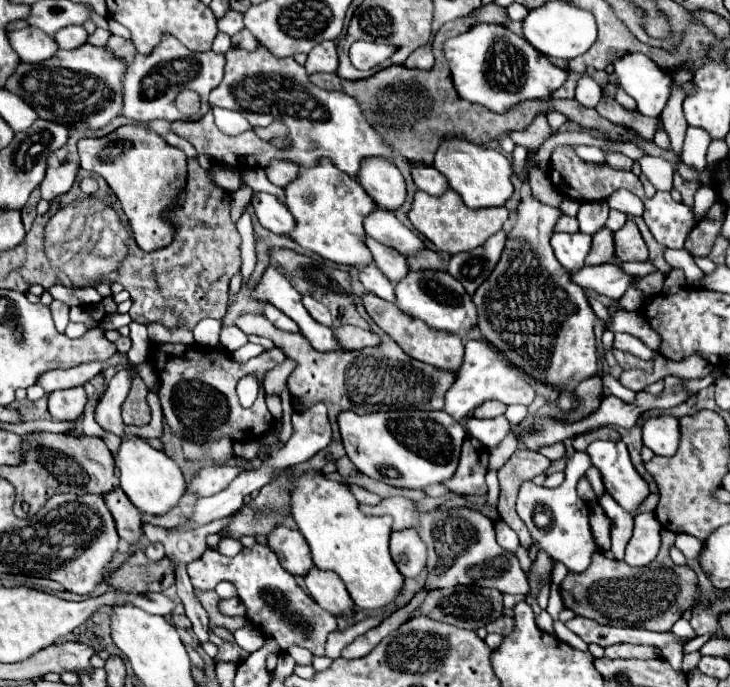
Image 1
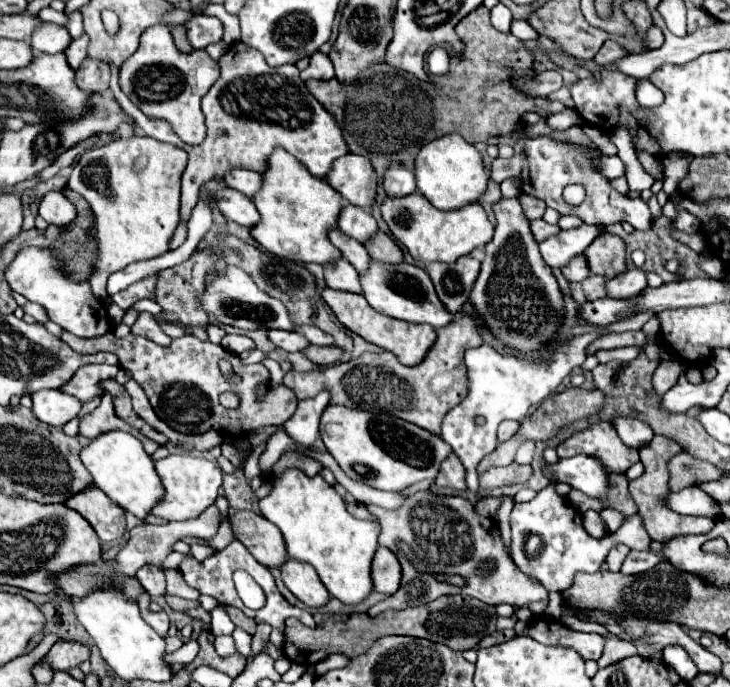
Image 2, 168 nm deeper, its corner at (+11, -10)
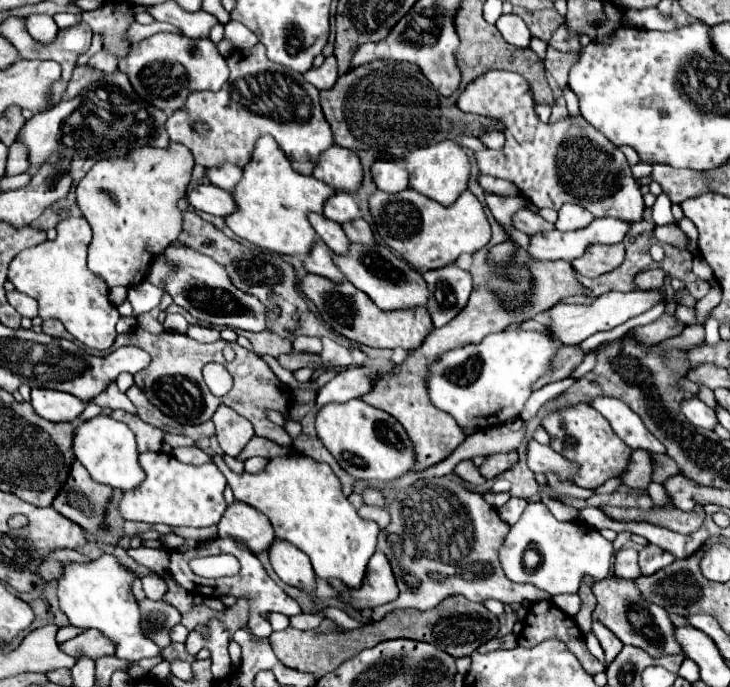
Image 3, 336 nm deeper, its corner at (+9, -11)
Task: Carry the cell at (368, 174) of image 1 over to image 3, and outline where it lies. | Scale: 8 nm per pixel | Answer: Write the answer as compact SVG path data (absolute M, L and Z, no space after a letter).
M332 145L318 157L312 177L324 181L332 189L354 193L362 185L362 165L354 151Z

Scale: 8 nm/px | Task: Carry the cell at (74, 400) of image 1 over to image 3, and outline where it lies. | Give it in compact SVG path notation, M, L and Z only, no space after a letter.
M32 389L30 399L34 411L48 421L76 421L84 411L86 403L70 393L54 389Z

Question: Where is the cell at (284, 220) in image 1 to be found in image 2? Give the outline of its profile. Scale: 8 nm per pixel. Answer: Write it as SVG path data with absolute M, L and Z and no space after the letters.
M222 188L214 192L214 202L222 210L222 214L232 222L238 222L246 228L252 228L256 222L260 222L260 212L252 206L252 198L240 194L238 190Z

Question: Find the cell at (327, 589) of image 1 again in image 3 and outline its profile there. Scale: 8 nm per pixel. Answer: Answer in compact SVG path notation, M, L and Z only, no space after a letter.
M276 537L268 549L268 555L272 569L284 583L304 591L314 591L316 573L312 569L310 559L298 547Z

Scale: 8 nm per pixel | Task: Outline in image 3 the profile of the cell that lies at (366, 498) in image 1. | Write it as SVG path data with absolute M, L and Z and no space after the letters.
M362 505L358 509L358 513L364 517L364 519L372 519L380 525L380 529L384 529L388 523L390 523L390 513L386 507L370 507L370 505Z

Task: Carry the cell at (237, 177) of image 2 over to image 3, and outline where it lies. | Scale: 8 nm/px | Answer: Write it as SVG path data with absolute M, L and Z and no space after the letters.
M222 163L218 167L206 169L206 177L210 179L212 185L218 185L220 189L232 191L234 185L242 179L242 167L232 165L232 163Z

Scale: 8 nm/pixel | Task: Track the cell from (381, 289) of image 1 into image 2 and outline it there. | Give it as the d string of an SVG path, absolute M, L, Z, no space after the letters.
M340 258L338 262L328 262L324 266L324 278L326 278L326 284L330 288L334 288L334 290L356 292L356 294L364 292L364 290L360 290L360 276L358 276L358 272L344 258Z

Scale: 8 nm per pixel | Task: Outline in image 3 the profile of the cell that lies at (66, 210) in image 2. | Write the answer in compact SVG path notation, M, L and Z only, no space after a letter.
M70 217L62 219L56 231L58 237L54 241L44 241L42 245L18 253L18 257L10 263L8 279L20 293L26 293L38 301L42 319L56 317L74 339L90 349L106 351L116 339L116 323L120 313L108 299L108 285L86 267L92 229L84 217Z

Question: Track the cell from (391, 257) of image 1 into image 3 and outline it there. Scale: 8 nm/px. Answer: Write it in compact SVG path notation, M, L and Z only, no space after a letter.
M310 213L308 219L310 219L310 225L314 227L314 231L318 233L318 237L320 237L334 253L346 255L350 241L346 241L346 235L344 235L344 231L342 231L342 227L340 227L338 223L326 219L326 217L320 215L320 213Z

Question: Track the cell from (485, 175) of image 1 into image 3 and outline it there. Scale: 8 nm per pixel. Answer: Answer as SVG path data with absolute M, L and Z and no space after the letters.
M440 141L430 147L422 147L418 151L410 151L410 155L404 155L404 167L410 175L410 187L440 205L452 205L458 195L468 187L470 179L470 163L462 147L458 147L454 141Z

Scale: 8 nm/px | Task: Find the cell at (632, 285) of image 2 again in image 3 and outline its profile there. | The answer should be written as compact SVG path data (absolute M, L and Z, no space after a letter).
M648 269L648 271L642 271L638 277L636 277L636 285L638 289L644 289L644 291L656 291L656 289L662 289L664 287L664 281L666 281L666 271L662 269Z

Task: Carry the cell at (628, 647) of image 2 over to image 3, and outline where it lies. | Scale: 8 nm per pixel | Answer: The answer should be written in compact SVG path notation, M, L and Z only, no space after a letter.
M592 623L592 633L596 635L596 639L600 641L600 645L606 653L606 663L612 663L614 655L618 655L618 651L622 649L620 639L608 627L602 627L602 623Z

